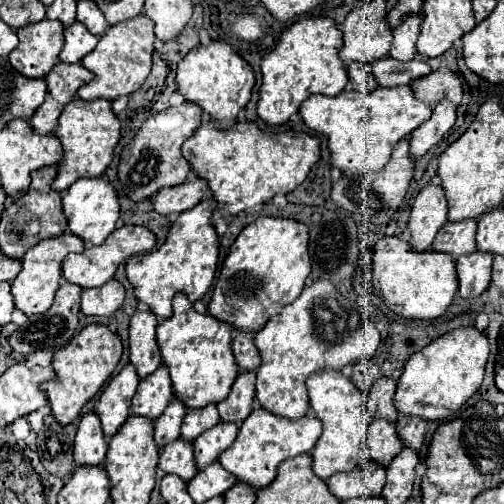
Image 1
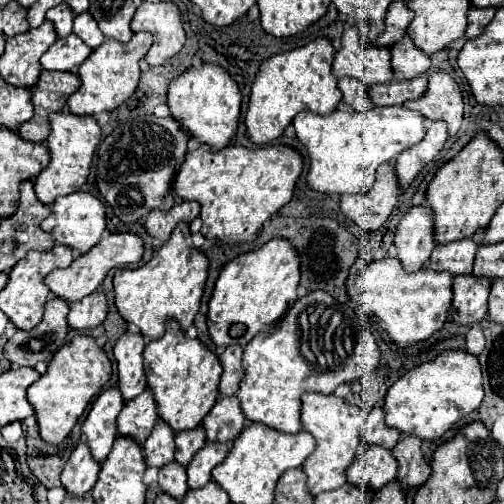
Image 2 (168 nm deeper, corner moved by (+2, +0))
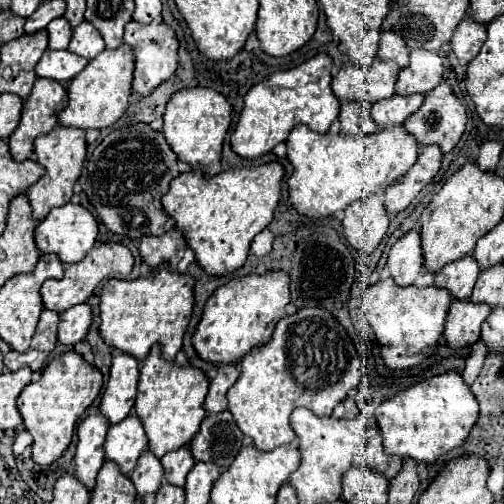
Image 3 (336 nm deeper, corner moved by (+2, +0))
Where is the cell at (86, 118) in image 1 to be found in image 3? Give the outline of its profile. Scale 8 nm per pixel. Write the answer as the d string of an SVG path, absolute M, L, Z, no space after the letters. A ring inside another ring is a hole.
M57 126L53 132L39 136L35 140L35 154L37 162L45 166L45 174L41 176L39 182L35 182L29 190L27 196L33 206L33 218L43 220L49 214L49 208L63 206L71 200L73 196L73 186L81 176L83 162L87 156L87 140L85 140L85 130L81 128L67 128L67 126Z

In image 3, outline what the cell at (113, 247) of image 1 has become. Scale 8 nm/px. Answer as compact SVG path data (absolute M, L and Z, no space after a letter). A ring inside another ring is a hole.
M117 242L99 244L99 246L91 248L89 254L87 254L81 262L69 264L67 270L65 270L65 276L63 276L61 280L45 280L45 284L43 284L43 288L41 288L43 304L45 304L45 308L49 308L49 310L65 312L67 308L71 308L71 306L75 306L75 304L87 302L87 298L93 294L93 290L97 288L97 284L99 284L103 278L111 278L111 276L125 278L125 276L129 276L131 268L133 268L133 254L131 254L131 250L129 250L127 246L117 244Z

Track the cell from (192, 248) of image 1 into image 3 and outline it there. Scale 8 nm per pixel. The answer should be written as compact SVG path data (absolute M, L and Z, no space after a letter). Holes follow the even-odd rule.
M169 264L153 268L147 278L119 280L111 278L101 290L101 336L113 348L131 356L145 358L155 342L163 346L163 356L173 360L183 344L183 334L193 314L193 288L195 280L181 274Z

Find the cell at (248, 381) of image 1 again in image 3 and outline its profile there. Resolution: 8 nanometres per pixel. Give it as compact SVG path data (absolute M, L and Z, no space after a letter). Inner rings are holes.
M229 410L219 414L207 414L201 422L201 430L191 440L191 452L195 460L215 462L227 468L243 446L243 432L235 426Z

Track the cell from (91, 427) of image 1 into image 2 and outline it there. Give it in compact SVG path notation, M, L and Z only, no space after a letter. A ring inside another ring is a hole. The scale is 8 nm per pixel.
M85 440L79 442L79 446L73 450L71 458L67 460L63 472L61 472L61 486L65 492L73 498L81 498L87 492L91 492L93 484L97 482L99 464L91 458L91 452L85 444Z

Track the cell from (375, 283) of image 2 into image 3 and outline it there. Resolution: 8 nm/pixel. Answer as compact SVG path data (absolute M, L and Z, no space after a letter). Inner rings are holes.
M385 278L365 290L359 314L371 324L377 336L385 366L391 370L405 370L417 366L429 354L433 354L433 348L437 346L443 334L449 304L451 296L449 292L445 292L445 288L437 286L419 288L415 284L401 288L393 282L393 278Z

